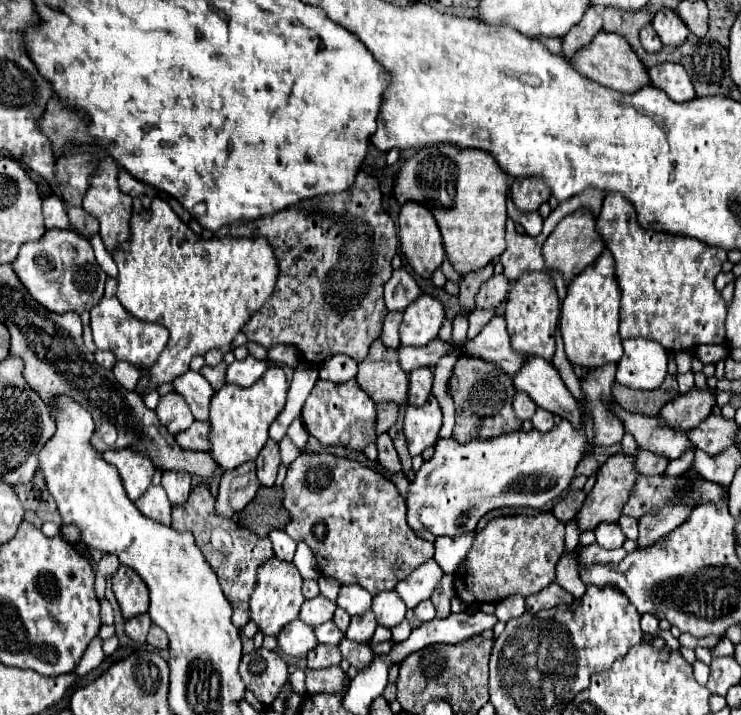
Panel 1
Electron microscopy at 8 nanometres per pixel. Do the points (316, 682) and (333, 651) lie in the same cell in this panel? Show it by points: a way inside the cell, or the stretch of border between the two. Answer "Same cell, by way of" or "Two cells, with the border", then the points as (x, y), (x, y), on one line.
Two cells, with the border (305, 668), (318, 670), (323, 668), (329, 668), (329, 666), (339, 665)

